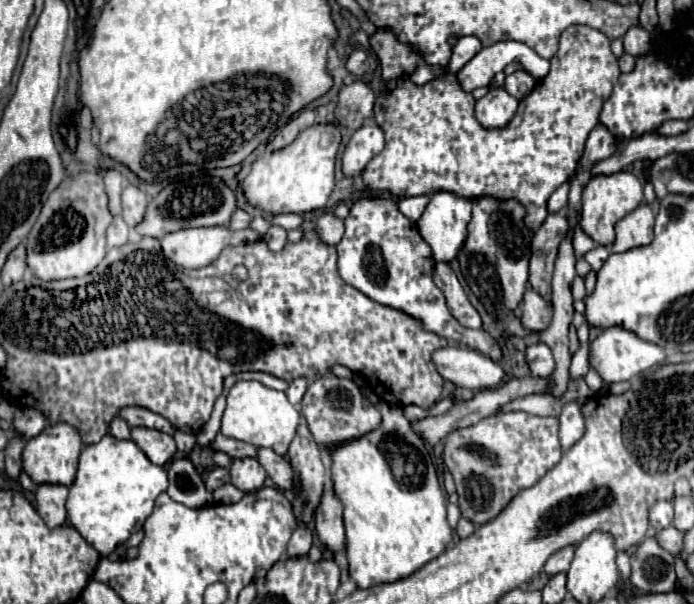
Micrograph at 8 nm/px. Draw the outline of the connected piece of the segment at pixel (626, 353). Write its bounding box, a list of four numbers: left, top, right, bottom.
[588,327,666,383]

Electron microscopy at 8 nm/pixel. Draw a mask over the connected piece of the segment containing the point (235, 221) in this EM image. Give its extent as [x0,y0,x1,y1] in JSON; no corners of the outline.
[230,209,250,229]

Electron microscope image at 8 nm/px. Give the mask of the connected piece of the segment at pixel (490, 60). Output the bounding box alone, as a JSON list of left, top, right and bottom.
[456,41,550,93]

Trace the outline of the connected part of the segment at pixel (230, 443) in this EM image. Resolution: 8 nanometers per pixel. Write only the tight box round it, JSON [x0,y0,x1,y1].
[210,433,258,459]

